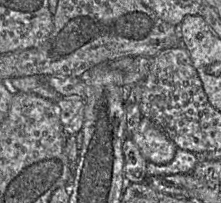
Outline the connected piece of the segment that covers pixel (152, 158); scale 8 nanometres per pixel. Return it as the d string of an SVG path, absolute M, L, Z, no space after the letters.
M143 116L130 138L137 145L143 157L154 164L164 165L171 162L177 150L176 145L165 132Z

